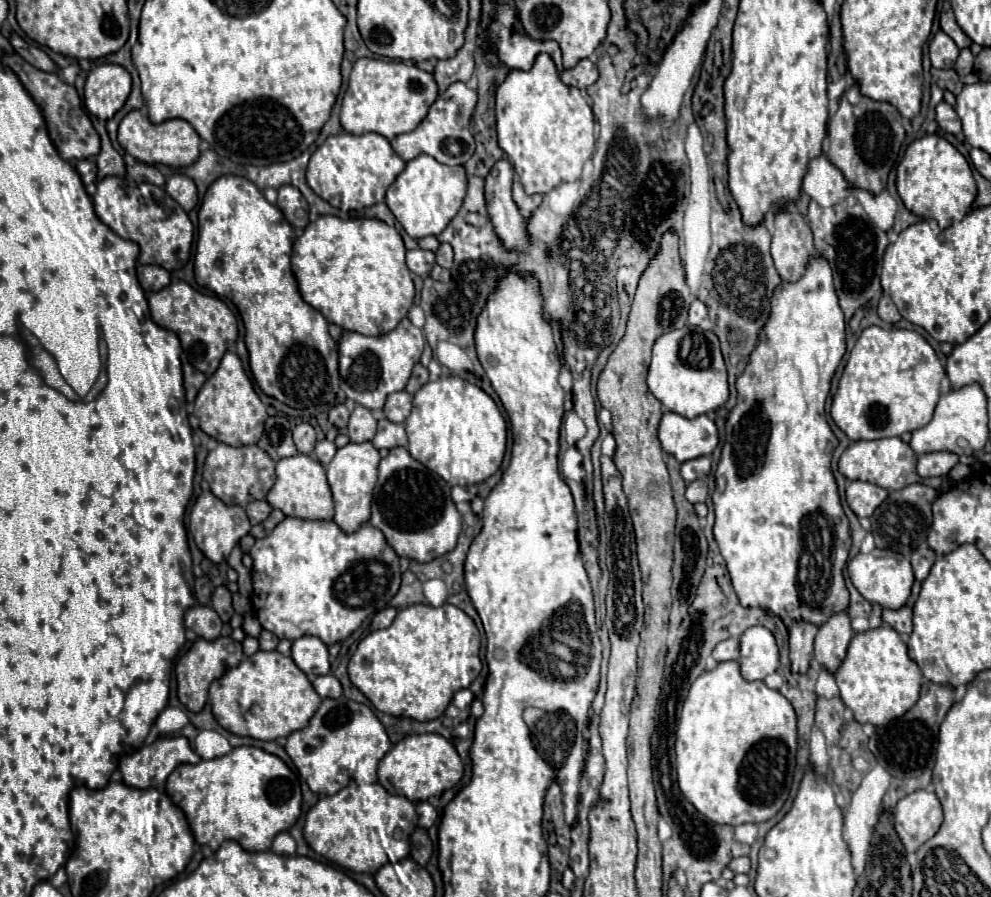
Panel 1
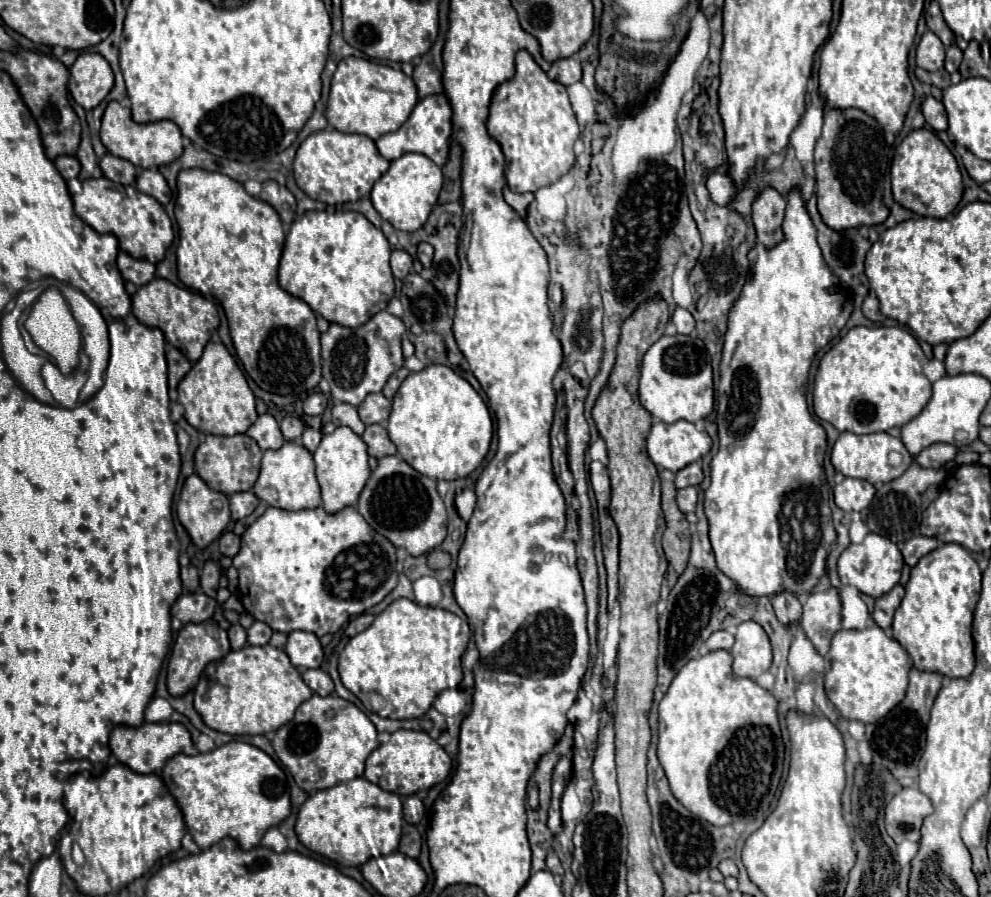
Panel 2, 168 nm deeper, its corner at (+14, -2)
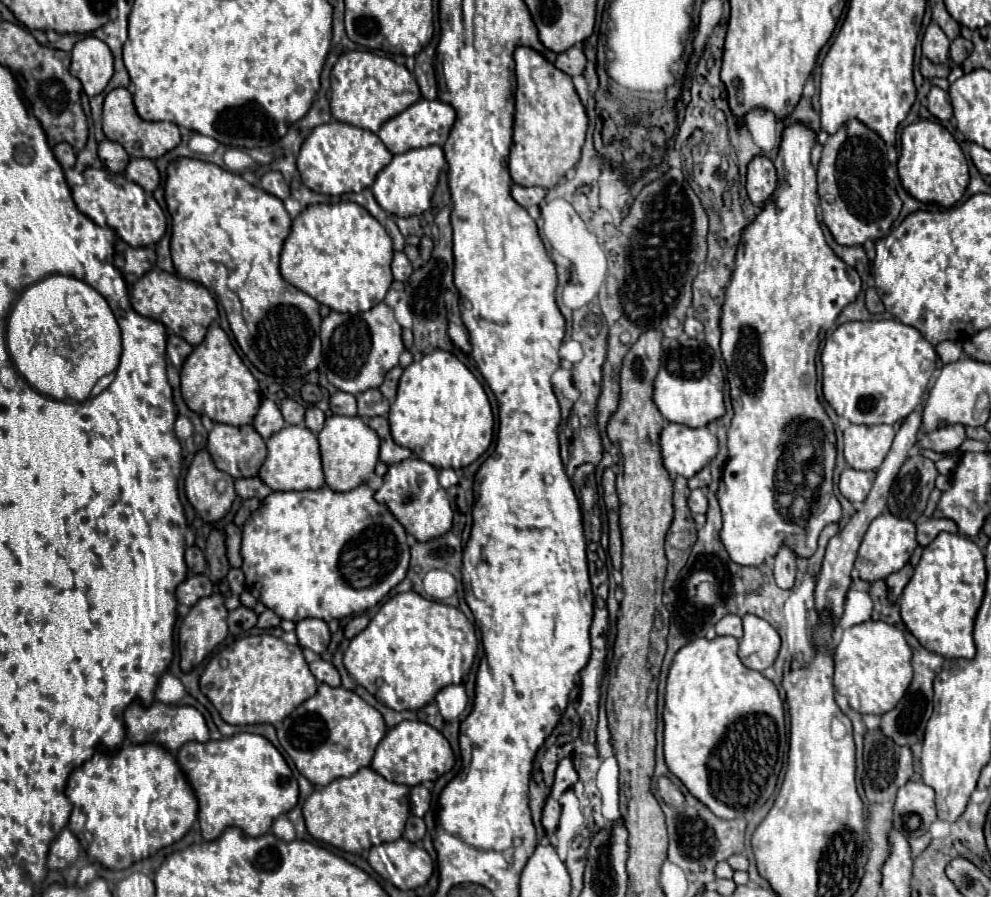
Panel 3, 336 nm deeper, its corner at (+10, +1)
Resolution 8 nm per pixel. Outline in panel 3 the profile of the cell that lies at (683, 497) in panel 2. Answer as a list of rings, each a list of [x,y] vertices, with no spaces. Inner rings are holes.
[[[701,489],[691,491],[691,495],[689,495],[689,509],[693,513],[705,513],[707,511],[707,497],[703,495]]]

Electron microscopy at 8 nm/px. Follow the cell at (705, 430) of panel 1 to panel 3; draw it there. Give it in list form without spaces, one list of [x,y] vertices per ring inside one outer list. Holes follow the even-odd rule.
[[[667,423],[661,433],[661,451],[665,469],[671,475],[691,479],[717,455],[717,437],[707,429],[689,429],[685,425]]]

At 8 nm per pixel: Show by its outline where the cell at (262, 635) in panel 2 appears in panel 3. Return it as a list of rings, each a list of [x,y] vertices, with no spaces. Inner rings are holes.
[[[267,609],[265,613],[259,615],[259,623],[257,623],[257,625],[259,625],[261,629],[275,629],[275,627],[279,627],[279,621],[281,621],[281,619],[279,619],[271,609]]]

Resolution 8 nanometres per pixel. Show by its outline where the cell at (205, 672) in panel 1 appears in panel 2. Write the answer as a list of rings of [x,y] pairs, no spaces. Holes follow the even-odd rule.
[[[215,620],[183,626],[181,632],[177,634],[177,640],[173,644],[171,658],[169,658],[169,664],[167,664],[167,690],[169,690],[169,694],[171,696],[183,696],[189,690],[193,690],[197,686],[197,680],[199,680],[203,668],[209,662],[219,660],[221,656],[225,656],[229,650],[231,648],[229,648],[227,632],[221,630]]]

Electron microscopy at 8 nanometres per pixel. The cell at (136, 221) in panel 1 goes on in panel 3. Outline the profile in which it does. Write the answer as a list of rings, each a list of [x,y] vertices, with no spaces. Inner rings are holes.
[[[85,169],[83,171],[87,183],[81,187],[73,187],[73,201],[79,211],[85,213],[91,221],[101,227],[111,227],[127,245],[133,247],[149,247],[155,245],[167,229],[167,219],[153,199],[151,193],[145,193],[137,183],[127,181],[119,173],[111,173],[105,169]]]

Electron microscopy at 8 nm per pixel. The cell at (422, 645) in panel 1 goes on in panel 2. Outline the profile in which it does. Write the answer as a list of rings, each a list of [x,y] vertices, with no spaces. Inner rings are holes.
[[[399,598],[391,602],[377,618],[375,622],[363,630],[361,634],[353,636],[343,652],[339,654],[339,676],[347,690],[351,690],[361,704],[379,714],[381,718],[397,718],[397,720],[409,720],[409,718],[421,718],[433,704],[439,692],[447,688],[457,688],[463,680],[461,672],[461,656],[469,642],[469,626],[455,616],[453,612],[447,612],[443,608],[431,608],[431,606],[419,606],[407,598]],[[379,698],[381,702],[373,702]]]

